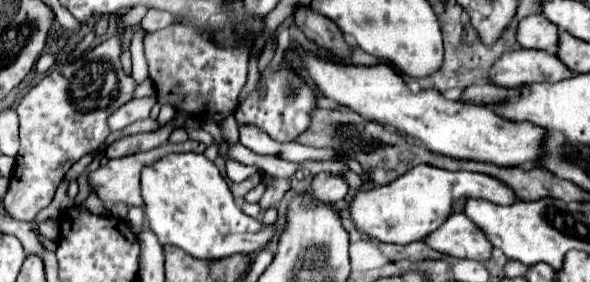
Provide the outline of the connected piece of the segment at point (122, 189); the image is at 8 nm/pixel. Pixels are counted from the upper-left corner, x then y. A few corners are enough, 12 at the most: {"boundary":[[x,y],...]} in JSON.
{"boundary":[[195,140],[109,160],[89,172],[103,202],[145,206],[141,170],[175,152],[203,154]]}

